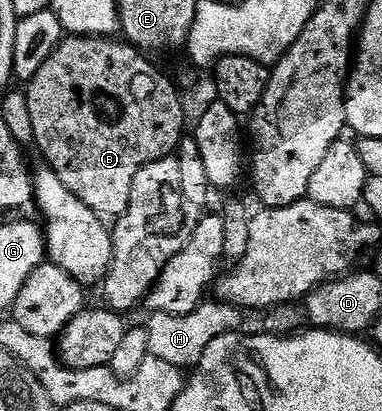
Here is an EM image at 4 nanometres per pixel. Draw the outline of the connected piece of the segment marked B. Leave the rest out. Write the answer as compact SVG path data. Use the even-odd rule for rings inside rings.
M109 37L62 38L43 69L27 83L33 143L41 150L42 160L83 205L102 217L123 214L131 201L135 173L151 161L174 154L183 138L181 130L187 127L183 99L177 96L176 85L156 71L136 47L125 41L113 42L117 41Z

